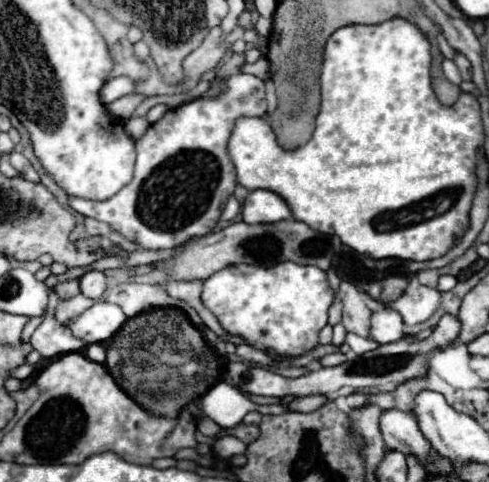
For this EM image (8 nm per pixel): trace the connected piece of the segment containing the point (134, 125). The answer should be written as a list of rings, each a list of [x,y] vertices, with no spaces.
[[[131,117],[131,119],[127,121],[125,129],[127,129],[127,133],[131,135],[131,139],[137,141],[137,139],[145,133],[145,129],[147,129],[147,119],[145,119],[145,117]]]

